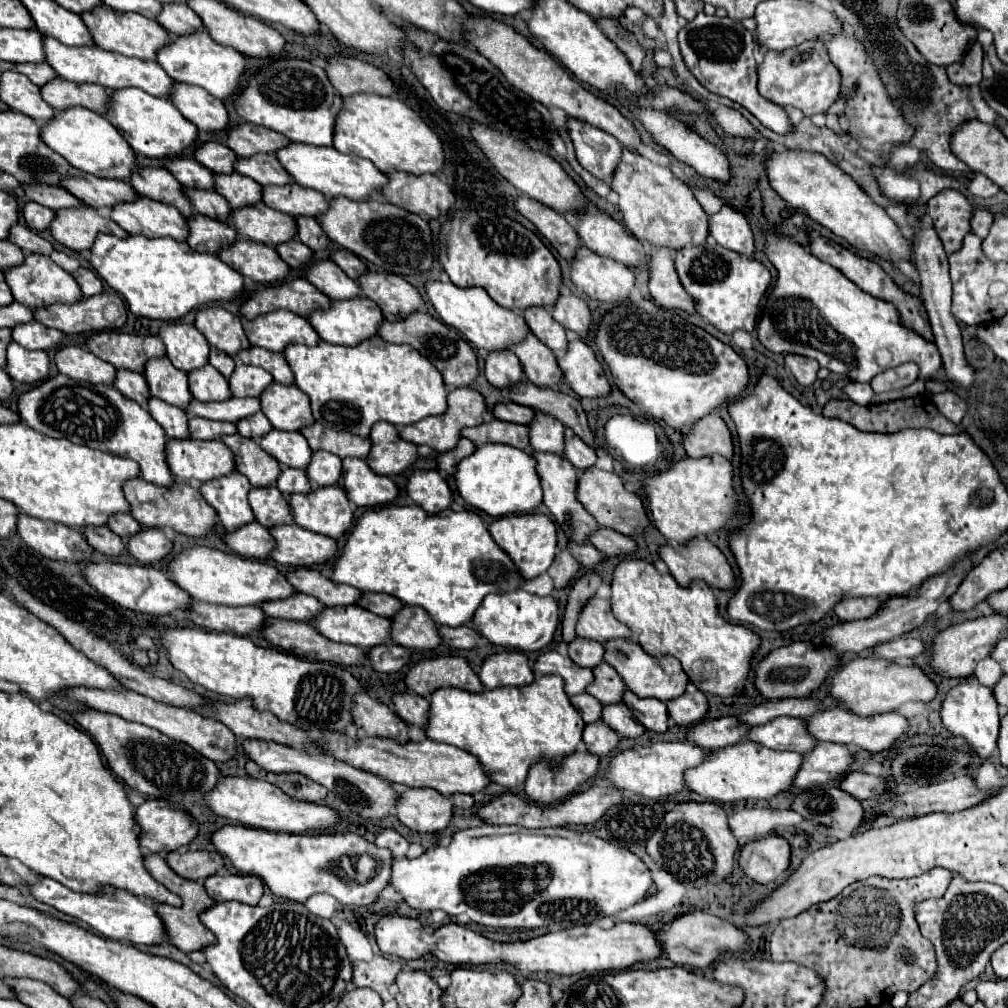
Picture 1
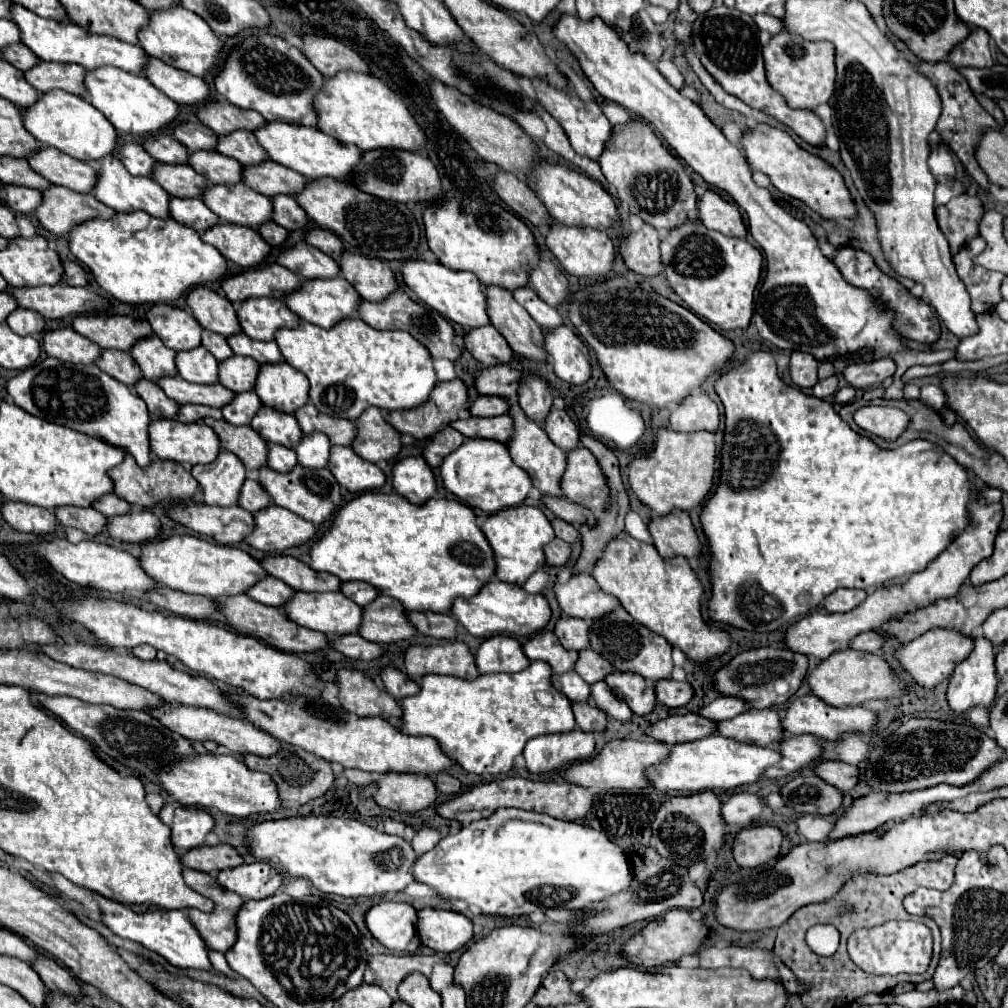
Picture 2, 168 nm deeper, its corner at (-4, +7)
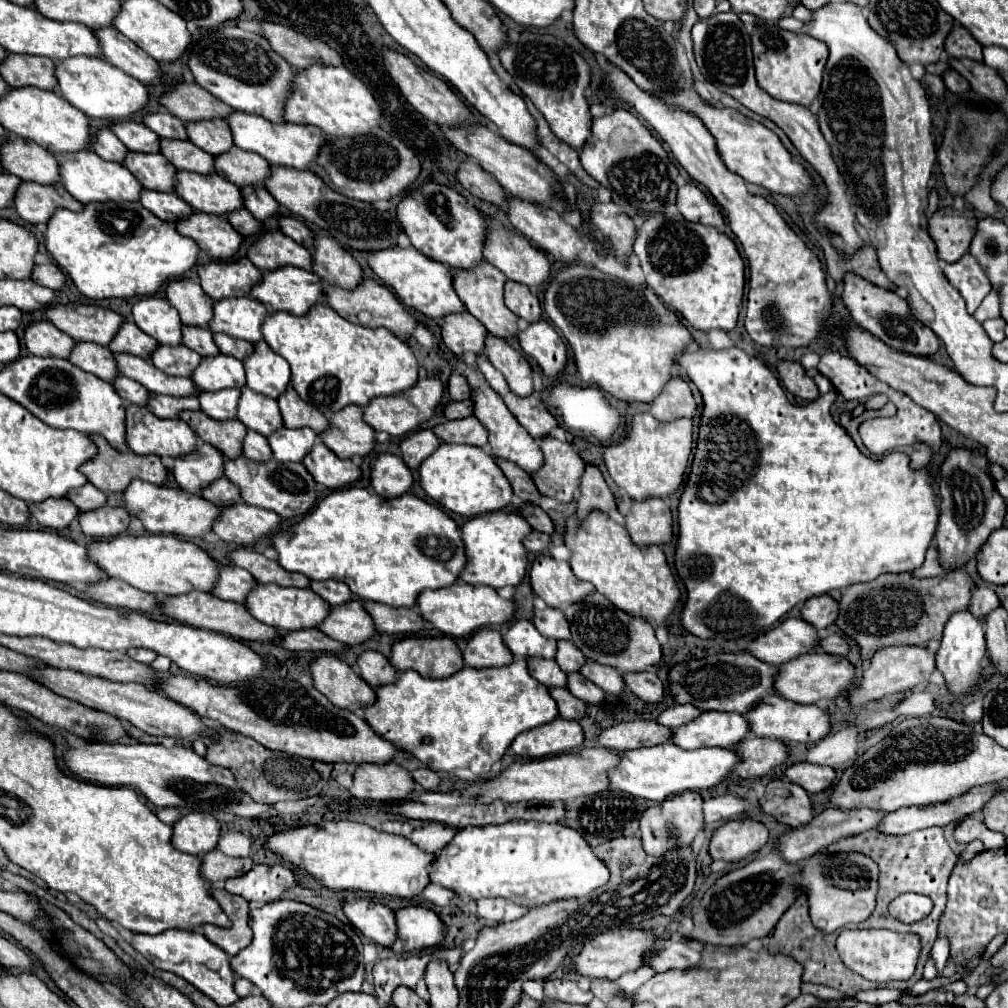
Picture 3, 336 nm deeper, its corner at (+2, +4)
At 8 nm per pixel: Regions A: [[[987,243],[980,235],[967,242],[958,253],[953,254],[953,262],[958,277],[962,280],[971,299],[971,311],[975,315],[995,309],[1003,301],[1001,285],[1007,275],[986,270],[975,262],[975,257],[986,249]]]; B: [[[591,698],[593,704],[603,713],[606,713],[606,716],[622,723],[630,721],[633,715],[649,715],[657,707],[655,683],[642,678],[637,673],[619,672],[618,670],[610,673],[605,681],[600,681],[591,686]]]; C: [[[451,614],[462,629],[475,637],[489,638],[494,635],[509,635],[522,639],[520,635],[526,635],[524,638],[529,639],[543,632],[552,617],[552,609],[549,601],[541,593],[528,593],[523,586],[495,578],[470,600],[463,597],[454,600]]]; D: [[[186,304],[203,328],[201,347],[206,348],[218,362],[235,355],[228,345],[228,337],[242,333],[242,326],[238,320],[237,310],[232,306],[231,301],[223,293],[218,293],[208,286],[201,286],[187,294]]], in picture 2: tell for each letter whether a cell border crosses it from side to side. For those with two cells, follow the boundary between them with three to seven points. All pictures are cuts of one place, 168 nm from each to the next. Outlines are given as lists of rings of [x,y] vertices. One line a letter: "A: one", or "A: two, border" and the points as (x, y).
A: one
B: two, border (605, 681), (607, 686), (635, 714)
C: one
D: two, border (203, 329), (206, 328), (216, 332), (227, 340)

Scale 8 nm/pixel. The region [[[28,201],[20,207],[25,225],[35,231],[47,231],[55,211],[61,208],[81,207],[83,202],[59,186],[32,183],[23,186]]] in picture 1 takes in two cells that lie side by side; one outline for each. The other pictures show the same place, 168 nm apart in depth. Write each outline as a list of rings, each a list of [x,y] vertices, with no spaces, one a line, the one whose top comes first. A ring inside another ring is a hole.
[[[32,183],[23,186],[28,201],[37,202],[41,206],[54,211],[61,211],[61,208],[81,207],[83,202],[70,192],[59,186],[49,184]]]
[[[24,201],[20,207],[20,217],[25,225],[35,231],[47,231],[54,218],[55,211],[33,201]]]

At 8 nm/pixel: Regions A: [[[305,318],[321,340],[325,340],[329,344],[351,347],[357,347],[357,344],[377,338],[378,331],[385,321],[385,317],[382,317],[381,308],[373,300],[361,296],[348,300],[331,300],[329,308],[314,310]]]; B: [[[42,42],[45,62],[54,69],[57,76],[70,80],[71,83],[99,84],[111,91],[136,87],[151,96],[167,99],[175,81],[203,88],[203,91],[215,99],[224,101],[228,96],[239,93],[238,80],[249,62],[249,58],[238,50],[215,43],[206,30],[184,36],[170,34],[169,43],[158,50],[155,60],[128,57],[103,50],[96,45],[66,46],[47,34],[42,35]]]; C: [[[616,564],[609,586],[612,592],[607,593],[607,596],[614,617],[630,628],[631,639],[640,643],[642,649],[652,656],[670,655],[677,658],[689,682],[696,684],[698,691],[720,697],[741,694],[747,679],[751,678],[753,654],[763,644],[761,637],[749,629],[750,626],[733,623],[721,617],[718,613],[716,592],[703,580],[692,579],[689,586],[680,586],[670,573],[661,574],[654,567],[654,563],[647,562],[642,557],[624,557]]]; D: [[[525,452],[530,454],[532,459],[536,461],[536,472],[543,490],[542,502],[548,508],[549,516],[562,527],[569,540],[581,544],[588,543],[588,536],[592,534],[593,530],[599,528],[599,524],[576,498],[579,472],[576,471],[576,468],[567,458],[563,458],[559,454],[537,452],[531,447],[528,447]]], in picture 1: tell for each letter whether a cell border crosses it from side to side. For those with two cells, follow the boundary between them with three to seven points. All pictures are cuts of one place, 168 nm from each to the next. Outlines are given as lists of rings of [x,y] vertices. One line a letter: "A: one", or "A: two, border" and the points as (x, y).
A: one
B: two, border (155, 60), (163, 70), (173, 80)
C: one
D: one

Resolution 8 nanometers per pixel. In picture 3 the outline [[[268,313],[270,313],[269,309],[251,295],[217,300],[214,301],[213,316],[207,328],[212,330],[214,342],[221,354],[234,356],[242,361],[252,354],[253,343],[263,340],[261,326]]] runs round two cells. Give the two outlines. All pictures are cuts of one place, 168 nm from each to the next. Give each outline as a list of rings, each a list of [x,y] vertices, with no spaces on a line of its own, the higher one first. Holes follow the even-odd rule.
[[[251,295],[217,300],[207,328],[213,333],[256,343],[263,340],[261,326],[268,313],[269,309]]]
[[[213,333],[213,339],[221,354],[234,356],[234,358],[238,358],[240,361],[252,354],[253,343],[244,339],[230,337],[221,333]]]

